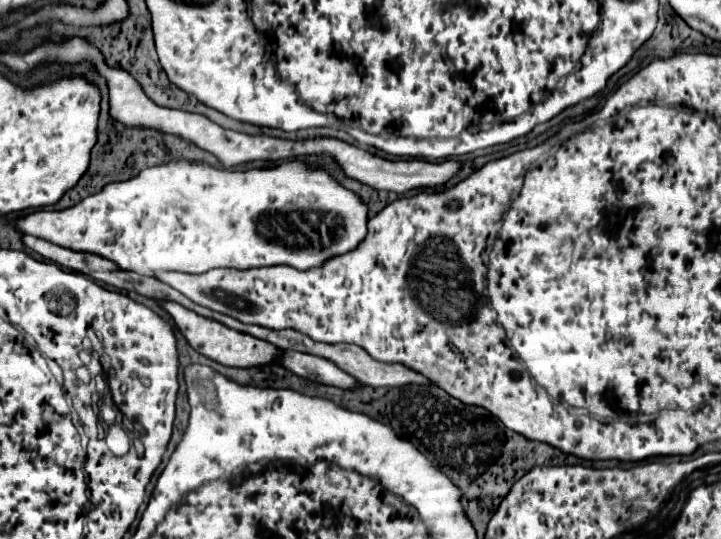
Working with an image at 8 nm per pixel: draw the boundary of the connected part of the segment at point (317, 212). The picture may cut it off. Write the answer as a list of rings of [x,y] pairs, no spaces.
[[[180,158],[150,166],[130,180],[106,184],[98,194],[92,194],[66,210],[40,210],[28,214],[18,220],[16,228],[76,252],[102,256],[122,270],[156,276],[160,270],[204,274],[212,268],[248,270],[276,264],[286,264],[296,270],[320,268],[328,258],[358,248],[368,234],[366,224],[366,202],[356,192],[340,186],[322,166],[310,168],[302,160],[292,160],[272,168],[252,168],[242,172]]]

